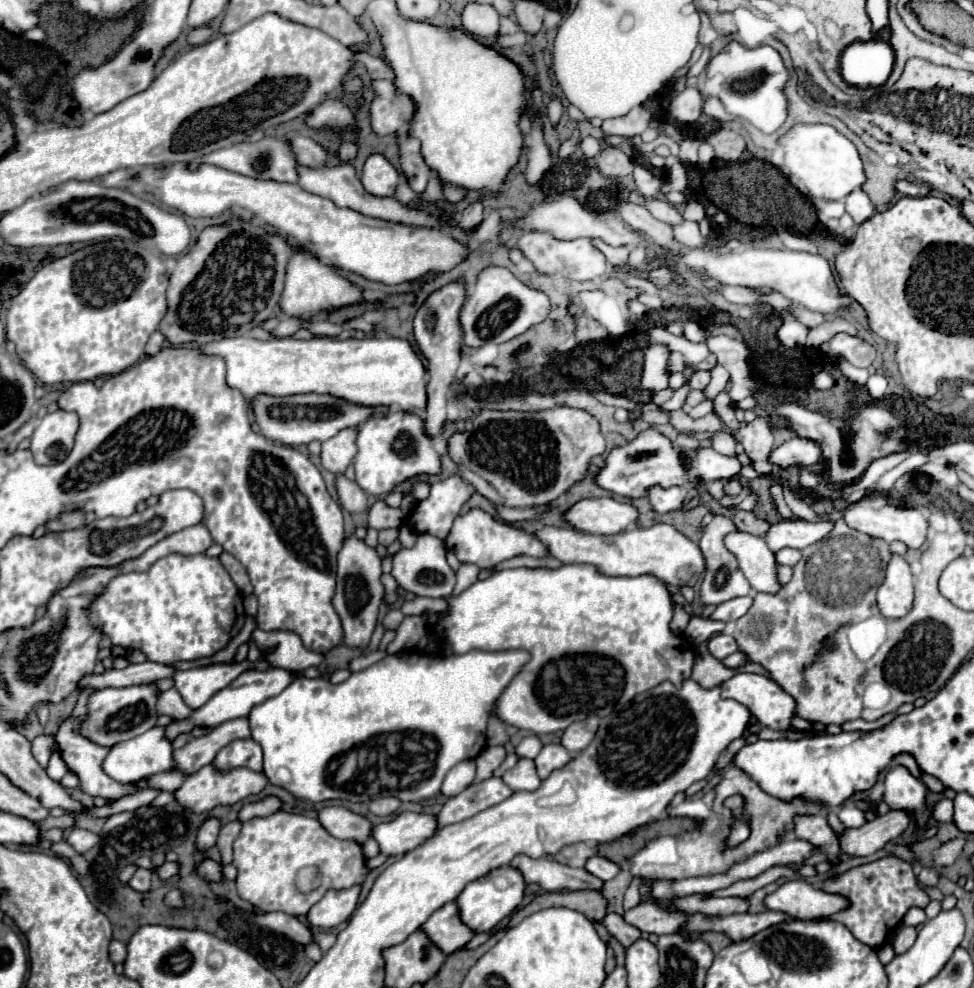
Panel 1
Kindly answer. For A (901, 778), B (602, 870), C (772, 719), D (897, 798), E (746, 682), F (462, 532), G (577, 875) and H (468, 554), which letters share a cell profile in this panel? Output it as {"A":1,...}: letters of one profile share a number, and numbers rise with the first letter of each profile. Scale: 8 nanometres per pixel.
{"A":1,"B":2,"C":3,"D":1,"E":3,"F":4,"G":5,"H":4}

